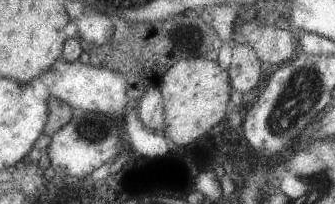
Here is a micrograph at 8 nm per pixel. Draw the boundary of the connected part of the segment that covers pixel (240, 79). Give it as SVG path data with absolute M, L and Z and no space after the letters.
M232 43L232 60L227 69L232 89L247 93L261 85L265 67L258 53L248 45Z

